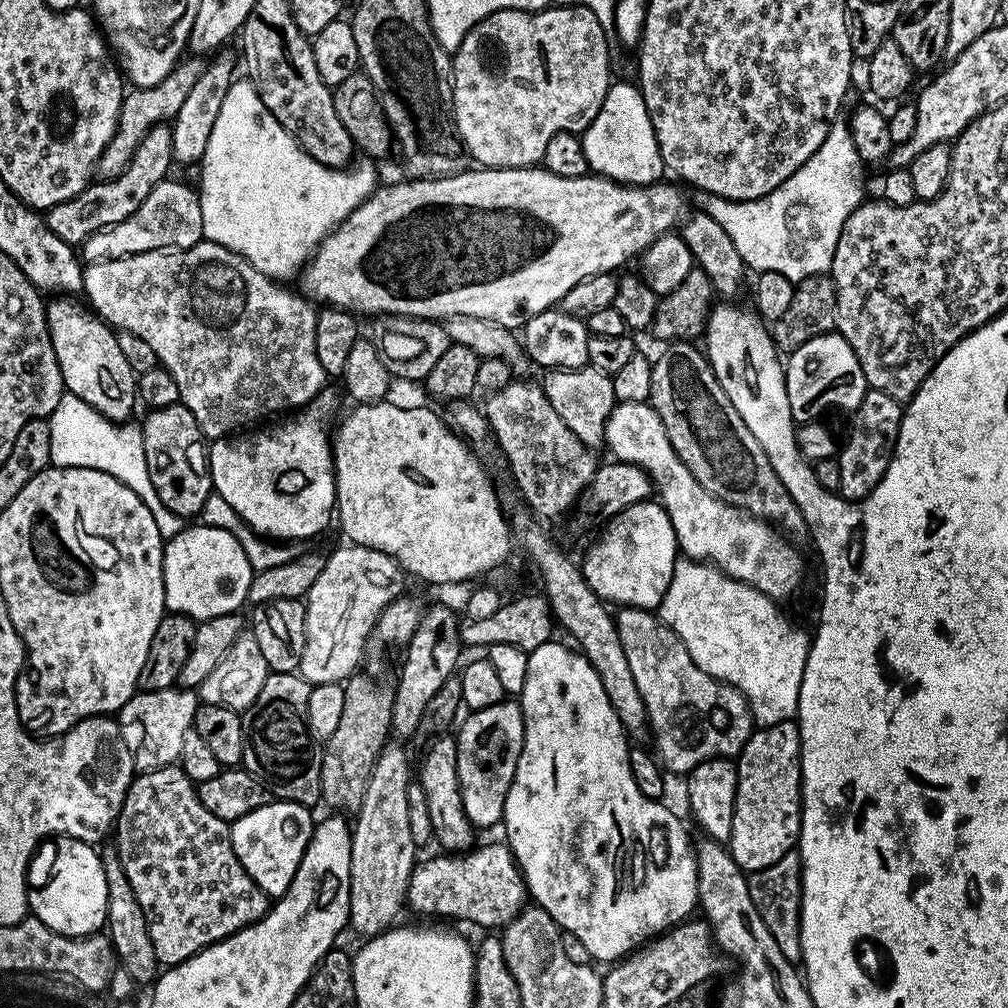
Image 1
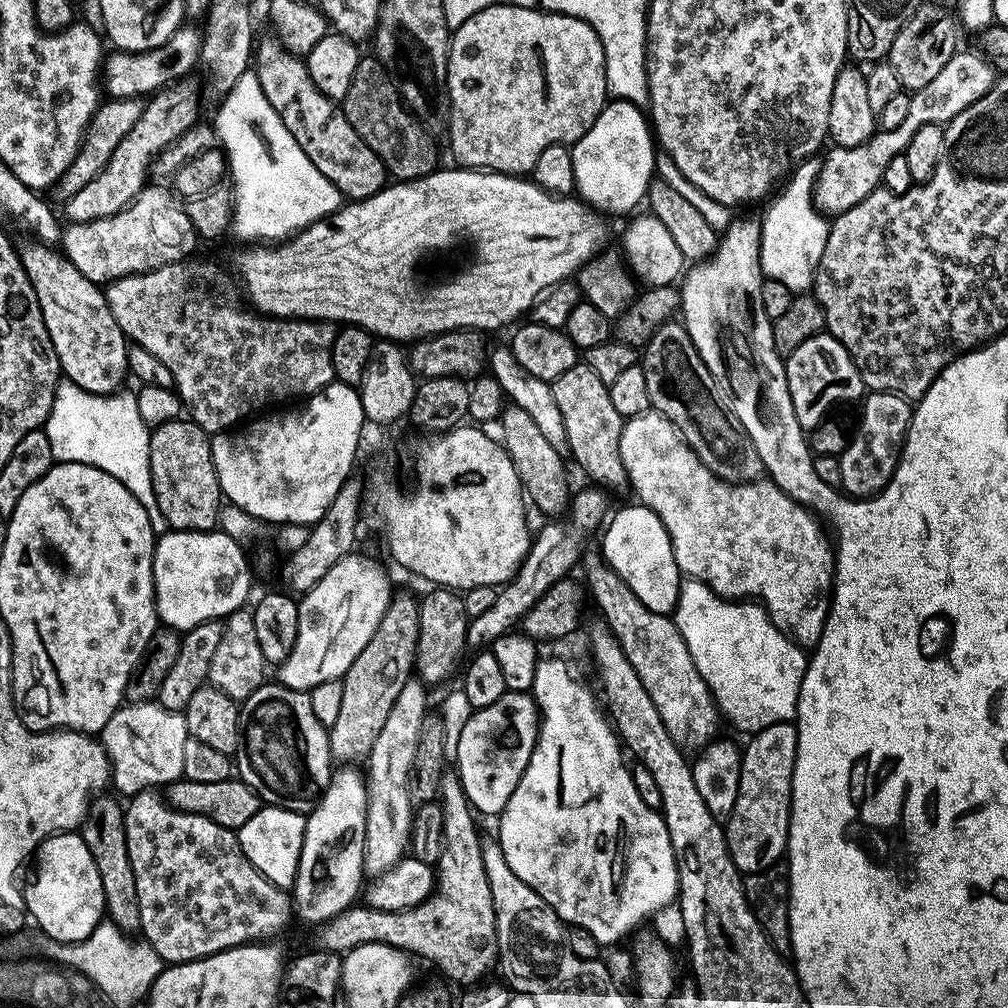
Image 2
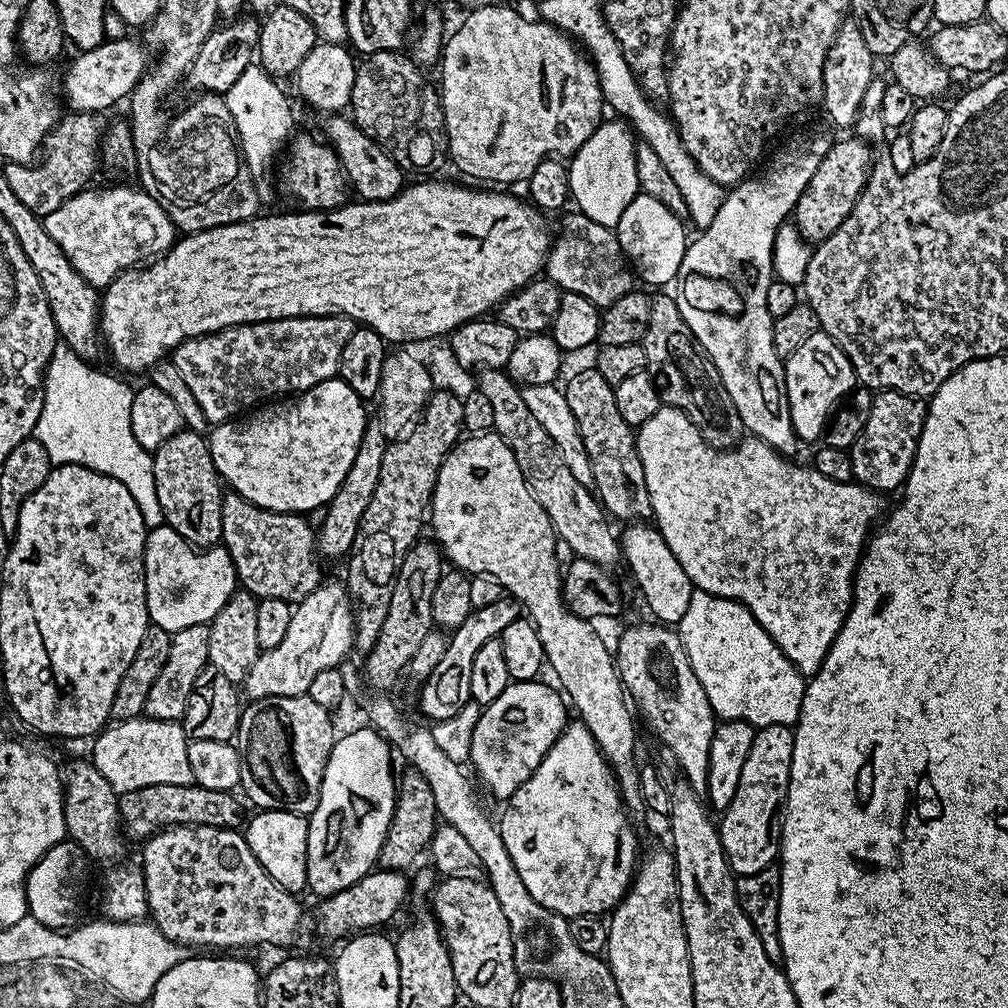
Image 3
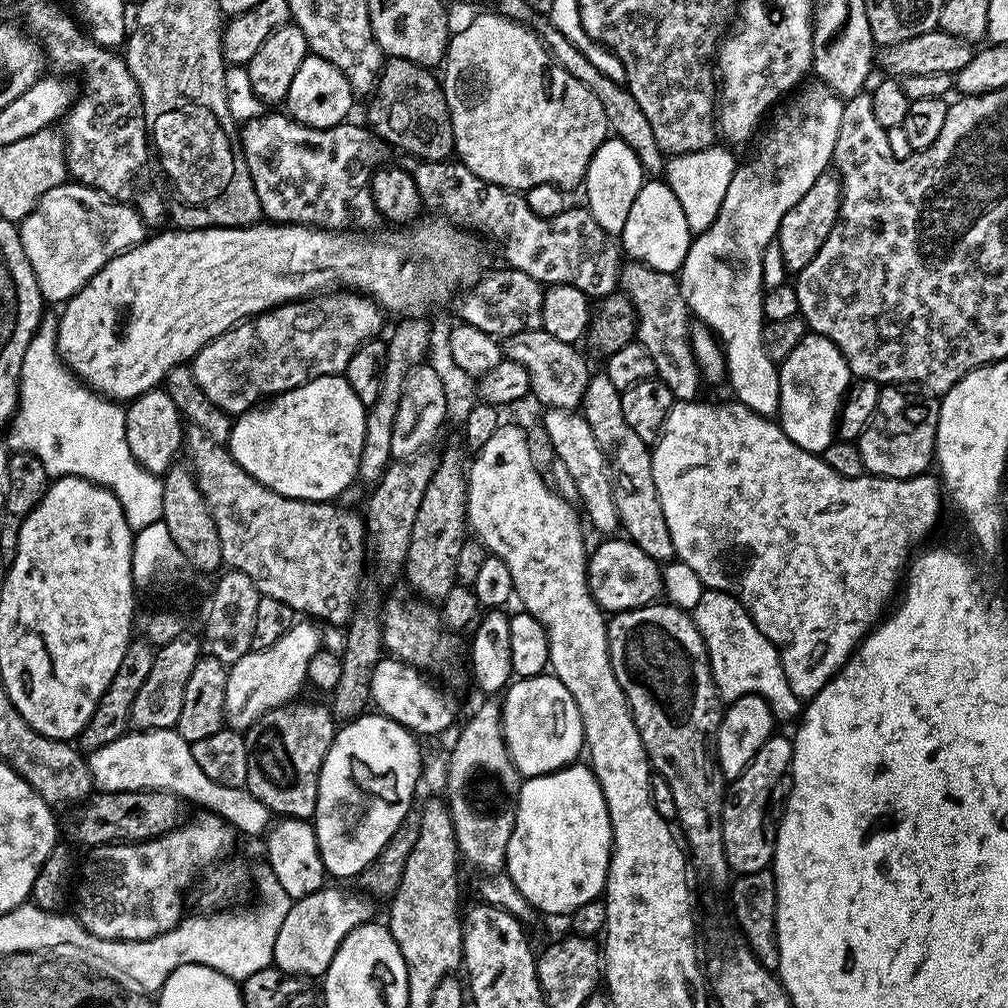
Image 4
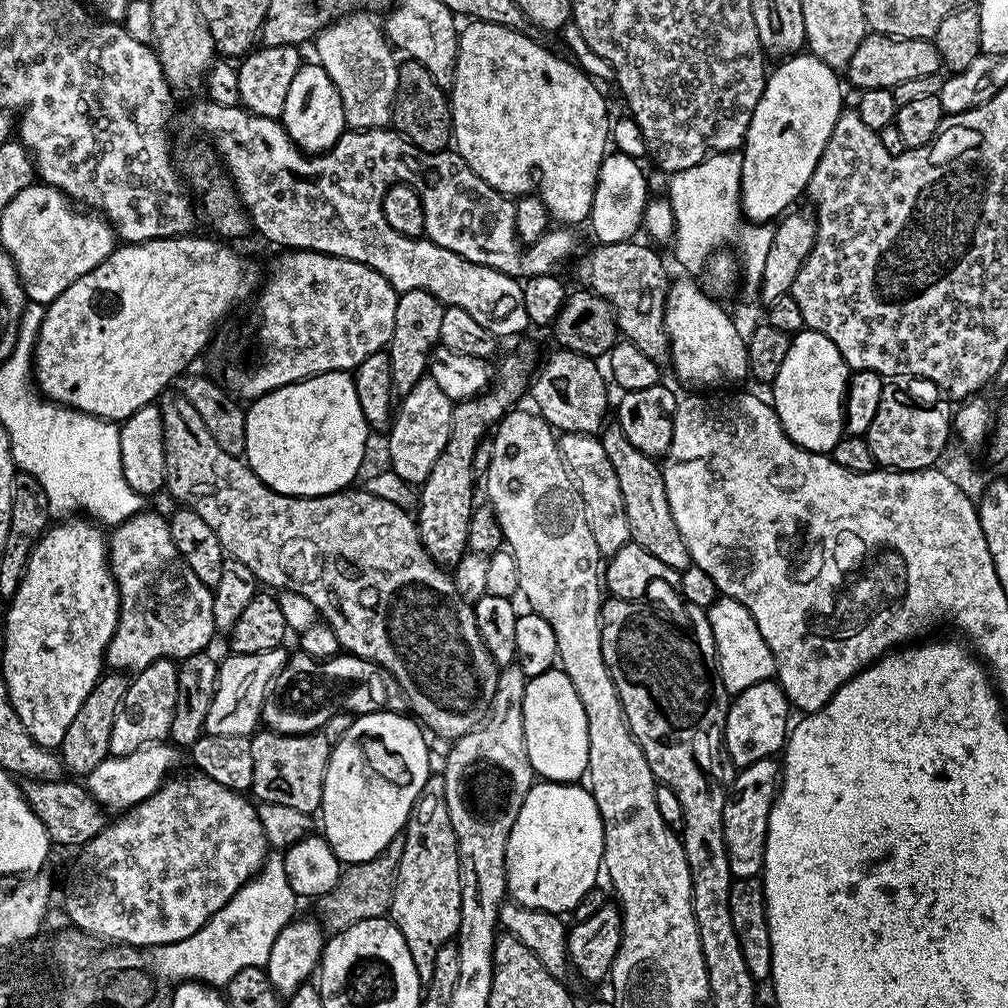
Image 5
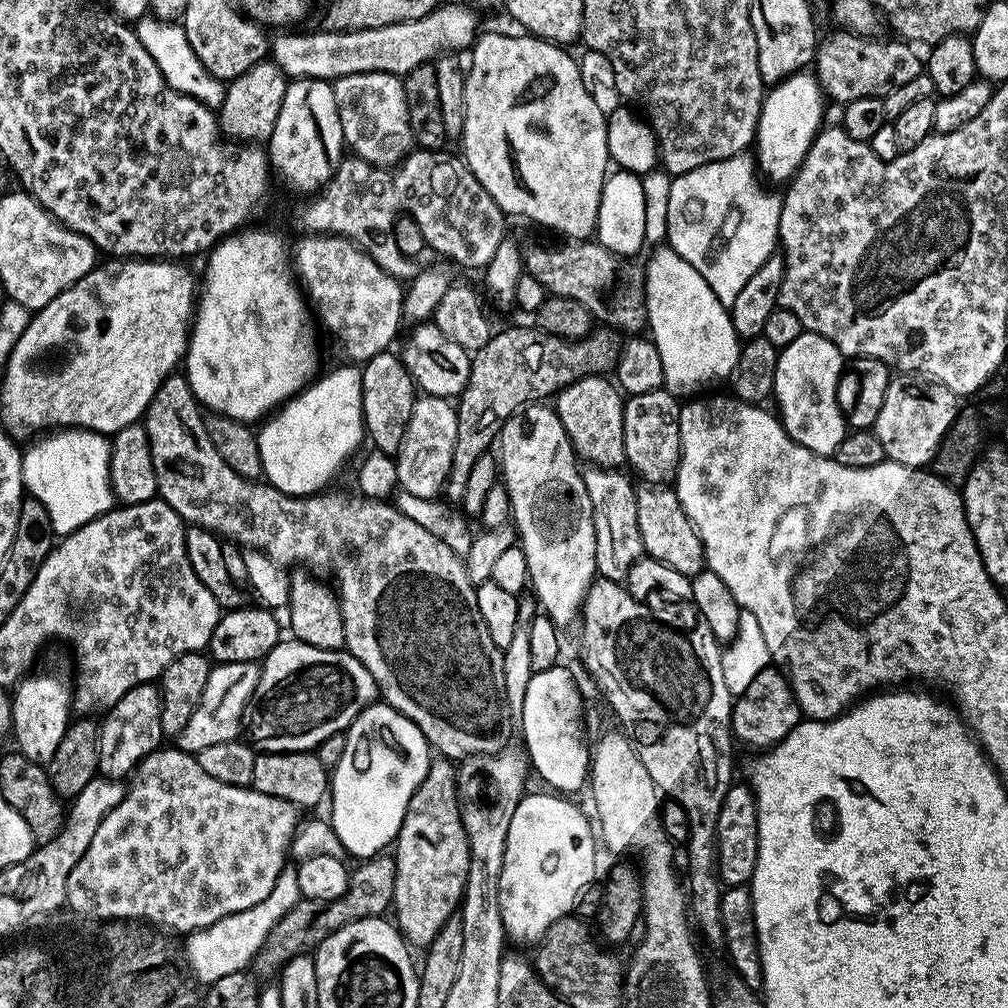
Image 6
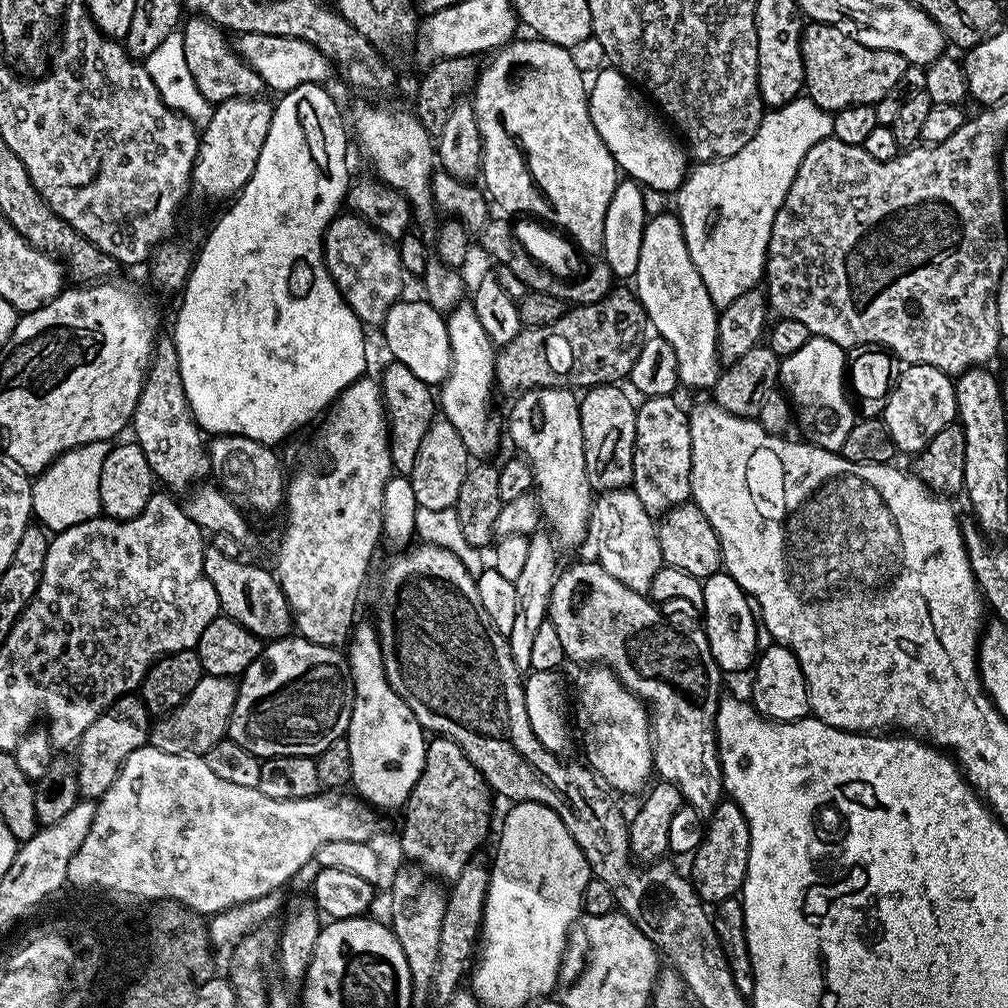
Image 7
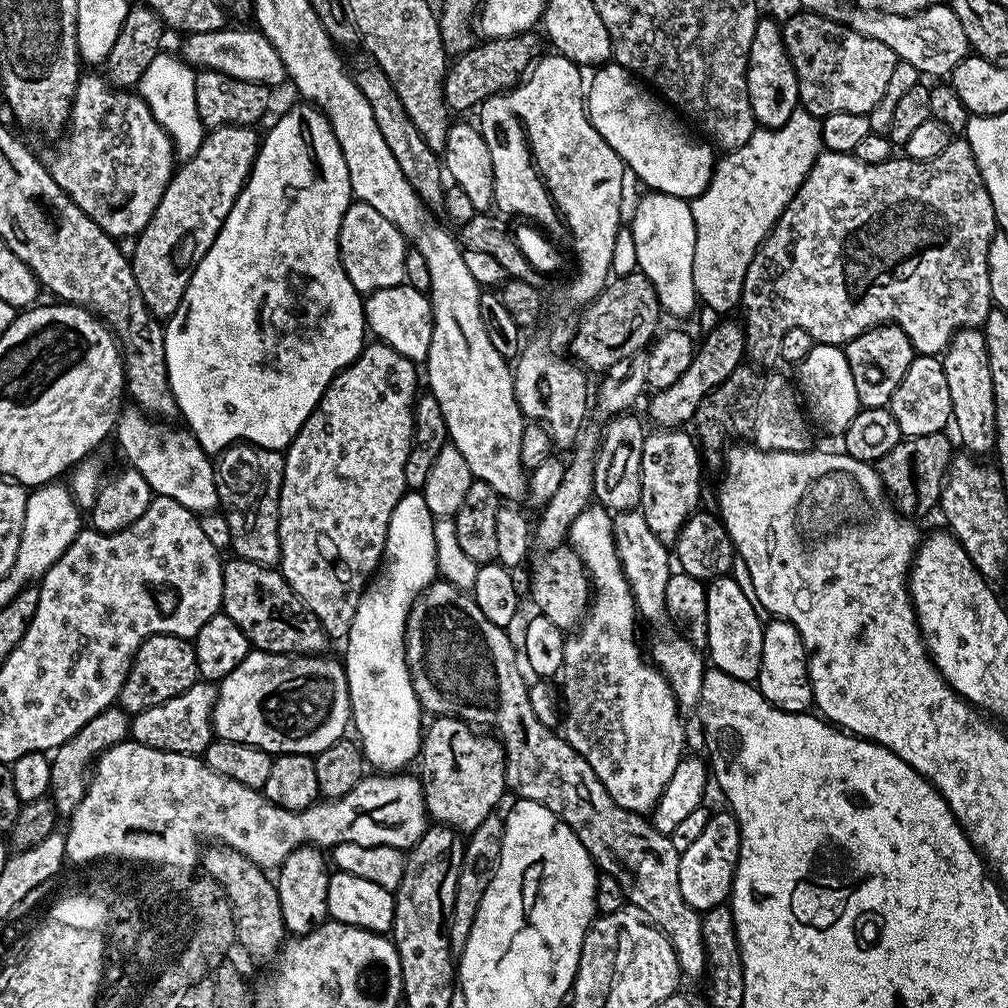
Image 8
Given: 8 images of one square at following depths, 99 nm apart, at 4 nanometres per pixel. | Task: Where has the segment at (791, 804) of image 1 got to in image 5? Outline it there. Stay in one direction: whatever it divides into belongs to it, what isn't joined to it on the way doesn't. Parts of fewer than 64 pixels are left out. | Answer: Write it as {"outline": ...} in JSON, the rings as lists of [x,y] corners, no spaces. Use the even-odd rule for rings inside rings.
{"outline":[[[769,758],[739,769],[731,777],[728,797],[722,810],[722,830],[726,842],[726,858],[735,878],[760,876],[764,871],[768,815],[776,801],[778,777],[781,772],[781,765],[775,759]]]}

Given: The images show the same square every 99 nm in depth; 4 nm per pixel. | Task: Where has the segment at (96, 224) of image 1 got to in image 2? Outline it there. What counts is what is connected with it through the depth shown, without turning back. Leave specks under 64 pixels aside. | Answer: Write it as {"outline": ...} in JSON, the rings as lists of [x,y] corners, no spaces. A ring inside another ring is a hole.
{"outline":[[[185,78],[162,88],[145,103],[138,122],[134,122],[130,134],[126,134],[126,138],[118,142],[118,150],[110,154],[110,162],[106,162],[98,178],[86,182],[86,186],[82,186],[78,194],[63,201],[62,208],[71,223],[85,224],[98,218],[110,218],[127,204],[131,204],[134,197],[145,188],[149,183],[148,167],[151,166],[152,159],[164,147],[176,144],[180,137],[197,123],[196,107],[200,104],[200,96],[190,81],[191,79]]]}

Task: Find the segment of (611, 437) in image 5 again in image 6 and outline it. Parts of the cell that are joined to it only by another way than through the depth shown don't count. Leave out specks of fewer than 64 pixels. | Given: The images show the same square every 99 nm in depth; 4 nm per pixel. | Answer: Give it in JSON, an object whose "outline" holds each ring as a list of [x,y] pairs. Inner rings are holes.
{"outline":[[[641,483],[636,489],[638,502],[638,530],[642,534],[642,546],[651,559],[662,562],[678,574],[693,577],[705,571],[704,543],[696,533],[696,527],[690,522],[682,502],[678,502],[675,491],[663,484]]]}

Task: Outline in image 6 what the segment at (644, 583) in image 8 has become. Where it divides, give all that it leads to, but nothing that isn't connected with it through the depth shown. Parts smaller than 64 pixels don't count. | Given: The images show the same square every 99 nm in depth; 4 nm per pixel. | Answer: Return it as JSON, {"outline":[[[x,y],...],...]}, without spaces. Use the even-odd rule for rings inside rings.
{"outline":[[[588,466],[583,473],[594,518],[597,573],[605,580],[627,581],[630,566],[634,566],[634,562],[645,555],[642,534],[638,530],[637,485],[631,484],[616,468]]]}

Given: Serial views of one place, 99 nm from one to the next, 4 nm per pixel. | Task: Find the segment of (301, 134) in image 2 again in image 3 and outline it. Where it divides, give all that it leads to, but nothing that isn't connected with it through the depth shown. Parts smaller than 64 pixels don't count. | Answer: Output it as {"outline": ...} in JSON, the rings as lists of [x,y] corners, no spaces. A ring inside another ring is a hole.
{"outline":[[[332,114],[327,117],[328,120],[324,124],[323,135],[326,137],[327,143],[332,145],[336,156],[340,159],[340,164],[344,167],[344,175],[350,185],[351,191],[356,192],[361,201],[370,200],[393,200],[398,193],[404,191],[406,187],[405,169],[398,166],[398,162],[394,162],[394,158],[390,158],[390,154],[386,154],[384,147],[376,140],[371,140],[365,132],[356,125],[355,120],[344,114]]]}

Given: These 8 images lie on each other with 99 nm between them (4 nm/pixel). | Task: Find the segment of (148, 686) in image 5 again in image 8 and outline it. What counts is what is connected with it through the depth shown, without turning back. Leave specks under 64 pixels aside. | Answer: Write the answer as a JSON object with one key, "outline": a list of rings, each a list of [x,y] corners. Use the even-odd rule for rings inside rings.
{"outline":[[[113,706],[102,710],[102,714],[90,718],[90,722],[86,722],[86,726],[82,726],[82,730],[74,734],[74,738],[70,738],[63,746],[51,753],[50,799],[61,817],[71,818],[74,810],[78,810],[88,789],[90,773],[100,756],[115,744],[121,744],[123,740],[129,739],[129,736],[129,713],[119,706]]]}

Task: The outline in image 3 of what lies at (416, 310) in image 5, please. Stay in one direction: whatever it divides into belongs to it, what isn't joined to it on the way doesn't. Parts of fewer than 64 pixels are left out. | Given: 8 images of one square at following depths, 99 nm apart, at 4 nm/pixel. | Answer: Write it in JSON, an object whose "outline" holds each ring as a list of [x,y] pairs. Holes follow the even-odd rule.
{"outline":[[[378,420],[369,421],[360,440],[359,448],[350,470],[346,472],[339,490],[326,506],[324,520],[317,529],[316,547],[321,557],[345,557],[351,551],[354,538],[357,537],[358,526],[361,524],[362,514],[370,506],[370,499],[374,496],[374,489],[378,486],[379,471],[382,470],[382,459],[388,445],[388,437],[381,428]]]}

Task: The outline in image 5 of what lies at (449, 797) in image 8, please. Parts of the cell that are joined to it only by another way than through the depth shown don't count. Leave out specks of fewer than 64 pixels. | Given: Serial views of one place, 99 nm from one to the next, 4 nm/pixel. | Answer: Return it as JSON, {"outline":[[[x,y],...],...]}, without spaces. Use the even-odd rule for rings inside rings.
{"outline":[[[440,774],[429,775],[426,786],[418,794],[402,833],[404,849],[396,875],[390,919],[406,938],[406,950],[414,958],[421,981],[431,980],[434,958],[460,930],[460,855],[454,826],[450,826],[450,810],[446,810],[446,786]]]}

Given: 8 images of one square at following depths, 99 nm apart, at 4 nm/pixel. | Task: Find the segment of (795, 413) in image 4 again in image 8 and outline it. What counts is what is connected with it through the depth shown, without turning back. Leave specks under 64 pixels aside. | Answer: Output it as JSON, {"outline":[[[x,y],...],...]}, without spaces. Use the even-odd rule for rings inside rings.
{"outline":[[[813,343],[810,354],[806,354],[806,358],[800,360],[798,371],[798,392],[806,405],[811,423],[819,431],[821,428],[822,431],[839,437],[848,429],[850,422],[854,422],[862,407],[856,379],[843,347],[839,344]]]}

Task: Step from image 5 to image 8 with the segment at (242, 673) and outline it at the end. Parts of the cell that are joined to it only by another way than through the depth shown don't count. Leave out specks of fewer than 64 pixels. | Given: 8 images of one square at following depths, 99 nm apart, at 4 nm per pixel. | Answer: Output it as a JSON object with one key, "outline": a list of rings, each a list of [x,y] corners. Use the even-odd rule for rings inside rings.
{"outline":[[[212,682],[191,684],[180,696],[170,698],[150,710],[135,713],[130,720],[130,736],[137,744],[145,744],[163,752],[203,754],[213,743],[212,711],[216,705],[218,688]]]}

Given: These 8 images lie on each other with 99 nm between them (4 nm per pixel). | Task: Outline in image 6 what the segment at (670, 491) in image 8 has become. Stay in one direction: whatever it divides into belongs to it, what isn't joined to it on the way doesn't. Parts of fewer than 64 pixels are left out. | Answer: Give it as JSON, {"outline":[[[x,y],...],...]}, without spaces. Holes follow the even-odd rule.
{"outline":[[[663,388],[646,394],[634,394],[624,401],[624,458],[627,467],[632,467],[649,484],[667,485],[675,481],[680,465],[680,410],[682,404]]]}

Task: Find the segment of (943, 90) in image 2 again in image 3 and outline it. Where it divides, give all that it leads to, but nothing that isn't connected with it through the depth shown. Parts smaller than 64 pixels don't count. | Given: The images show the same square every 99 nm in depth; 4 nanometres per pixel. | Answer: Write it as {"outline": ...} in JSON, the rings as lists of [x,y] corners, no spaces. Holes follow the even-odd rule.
{"outline":[[[859,138],[840,140],[829,147],[827,154],[818,162],[814,178],[806,186],[802,198],[798,198],[794,213],[794,225],[808,242],[819,242],[830,238],[838,226],[854,210],[862,190],[868,184],[868,173],[874,163],[874,155],[867,143]]]}

